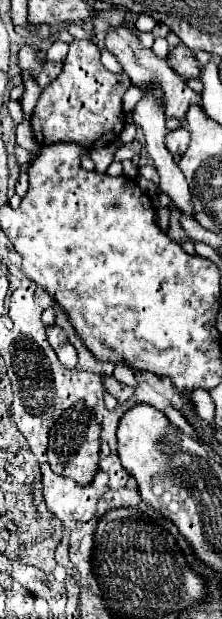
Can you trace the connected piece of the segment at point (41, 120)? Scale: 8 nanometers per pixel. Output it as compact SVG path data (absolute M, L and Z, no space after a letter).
M75 40L69 44L61 74L41 90L31 116L33 136L40 147L55 142L77 142L87 150L98 149L115 142L125 126L121 98L131 86L125 74L113 74L103 68L99 48L91 40Z

